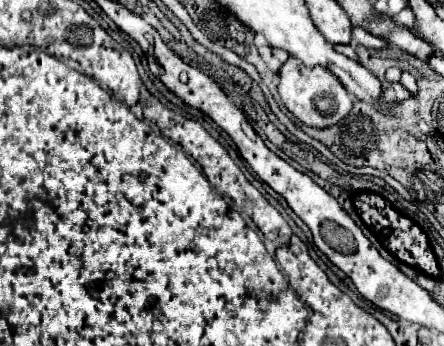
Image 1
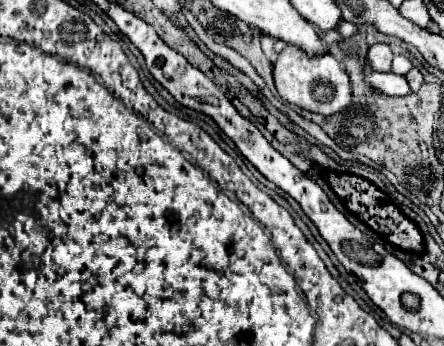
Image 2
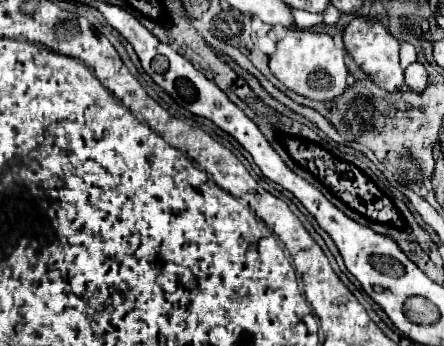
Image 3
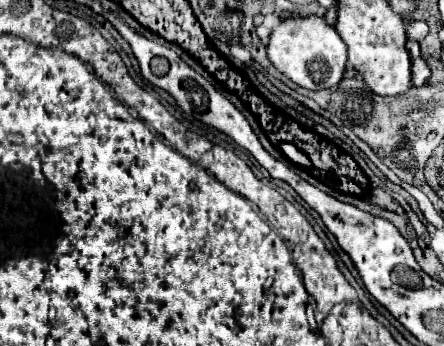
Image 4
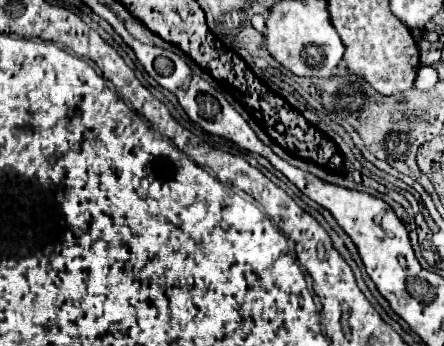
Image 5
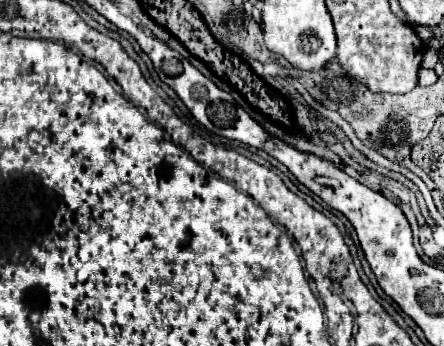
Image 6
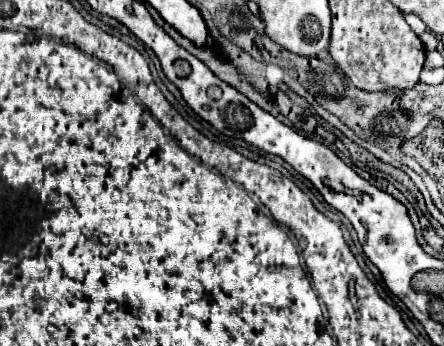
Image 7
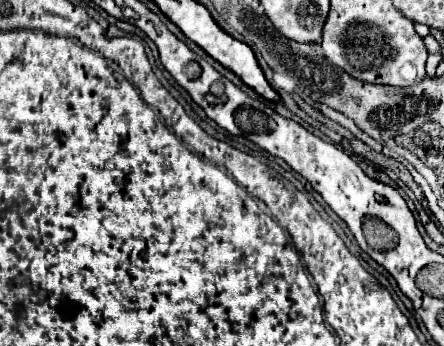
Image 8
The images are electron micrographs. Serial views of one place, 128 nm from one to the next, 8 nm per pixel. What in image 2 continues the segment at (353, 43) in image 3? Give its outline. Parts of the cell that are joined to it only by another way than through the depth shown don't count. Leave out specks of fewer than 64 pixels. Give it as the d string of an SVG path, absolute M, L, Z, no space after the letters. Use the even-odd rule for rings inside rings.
M372 44L366 52L366 60L368 64L378 70L378 72L390 72L392 70L392 50L388 44Z

